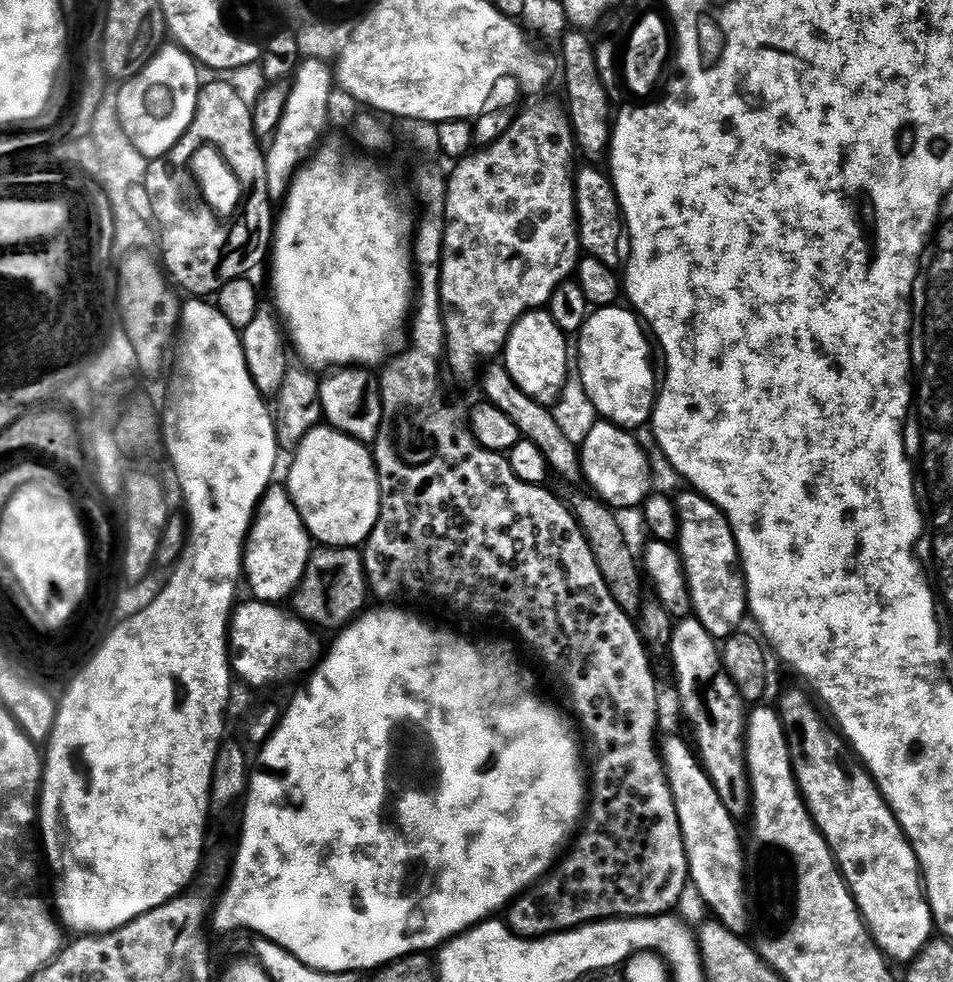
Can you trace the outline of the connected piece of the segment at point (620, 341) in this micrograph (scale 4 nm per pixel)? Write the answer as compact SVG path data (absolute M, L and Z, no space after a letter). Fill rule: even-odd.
M627 307L596 308L589 315L584 329L579 332L580 363L578 369L585 387L585 395L596 407L597 413L609 424L619 424L625 430L637 430L649 423L658 395L658 372L652 369L652 348L648 345L649 333L635 311Z

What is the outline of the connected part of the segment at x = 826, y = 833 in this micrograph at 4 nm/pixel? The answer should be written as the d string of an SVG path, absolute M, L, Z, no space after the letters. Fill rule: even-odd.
M792 688L789 692L787 689L778 701L778 713L788 735L792 765L796 771L800 794L808 806L812 821L819 826L820 833L832 847L836 865L840 867L844 881L847 882L848 889L852 891L852 896L860 907L860 914L868 925L868 931L872 933L872 939L876 941L877 948L885 957L893 961L894 959L913 961L933 939L934 917L932 907L928 904L924 878L912 843L904 835L892 809L888 807L880 789L876 787L872 775L852 751L849 741L840 740L841 733L824 721L823 714L812 705L811 698L802 689Z

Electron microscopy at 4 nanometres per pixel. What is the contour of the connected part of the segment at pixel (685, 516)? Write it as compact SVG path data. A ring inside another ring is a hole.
M681 491L674 503L680 516L678 551L692 600L692 612L709 634L723 642L729 636L737 635L739 628L736 627L743 622L744 616L746 620L749 615L748 590L744 587L740 551L730 522L722 510L699 492L687 491Z

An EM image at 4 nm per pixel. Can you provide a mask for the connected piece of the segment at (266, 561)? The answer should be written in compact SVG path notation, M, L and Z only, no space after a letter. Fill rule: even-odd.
M273 486L260 499L252 529L248 531L244 549L244 576L252 587L251 595L268 604L287 601L308 569L314 551L314 541L302 522L299 510L294 506L287 487Z

